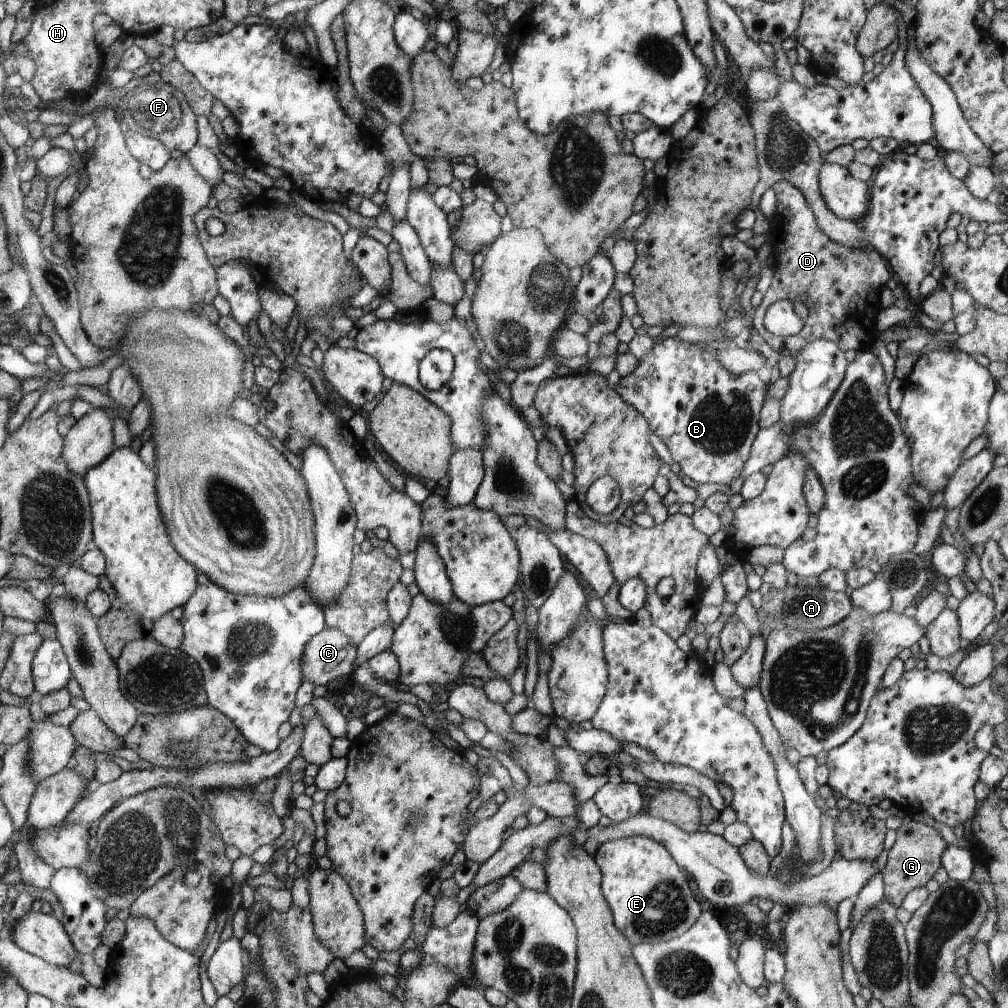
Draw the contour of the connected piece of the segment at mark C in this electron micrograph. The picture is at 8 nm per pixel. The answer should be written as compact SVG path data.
M327 626L309 640L303 655L306 680L326 685L338 676L348 676L355 669L357 646L341 630Z

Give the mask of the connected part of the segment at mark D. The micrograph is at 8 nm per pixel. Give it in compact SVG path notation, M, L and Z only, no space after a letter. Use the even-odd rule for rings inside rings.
M787 180L776 181L771 189L776 193L776 210L769 220L768 242L771 244L771 255L775 260L773 279L768 291L763 296L760 305L754 309L751 324L758 334L777 350L781 356L795 357L808 343L815 340L826 339L835 342L843 351L855 350L856 352L873 347L875 339L882 339L886 344L897 341L897 334L904 326L894 325L889 329L876 331L876 316L883 308L880 303L880 293L885 288L886 281L890 278L890 270L882 257L874 249L851 249L844 245L832 242L824 231L818 226L816 217L809 207L805 196ZM799 298L809 309L802 330L797 335L781 337L773 335L766 330L763 318L768 307L777 300L794 301Z

